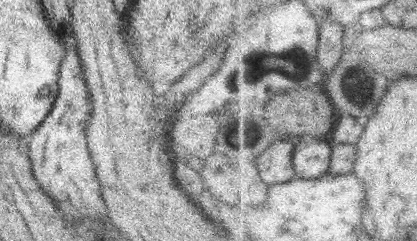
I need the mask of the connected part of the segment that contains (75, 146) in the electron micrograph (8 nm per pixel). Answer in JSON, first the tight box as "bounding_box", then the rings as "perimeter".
{"bounding_box":[28,47,105,222],"perimeter":[[[73,47],[66,50],[59,67],[58,93],[53,101],[52,109],[32,134],[28,137],[28,155],[33,166],[32,172],[35,181],[41,184],[41,188],[57,202],[61,212],[65,214],[69,222],[82,220],[89,216],[103,216],[105,214],[105,204],[101,200],[101,184],[96,176],[95,166],[92,161],[88,142],[86,139],[87,125],[85,122],[91,118],[91,99],[89,89],[85,80],[85,75],[80,63],[78,50]]]}

